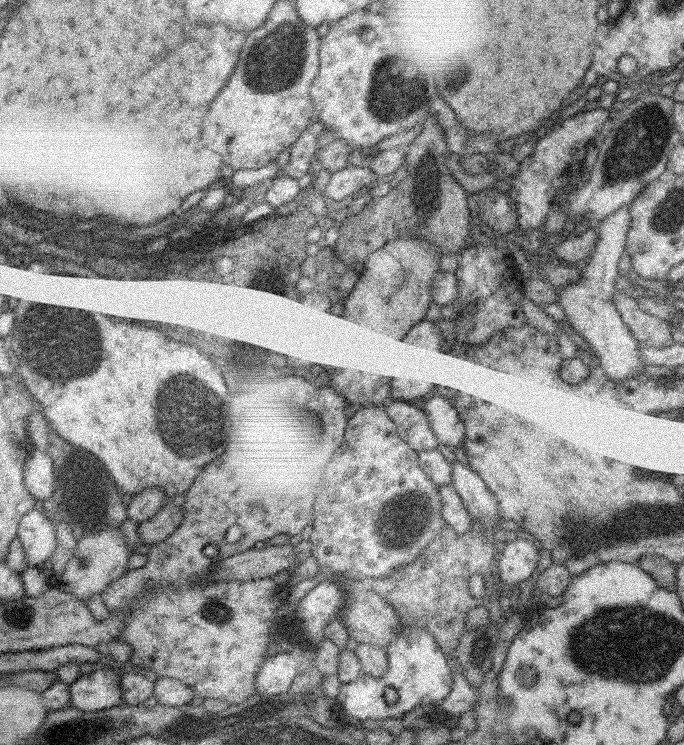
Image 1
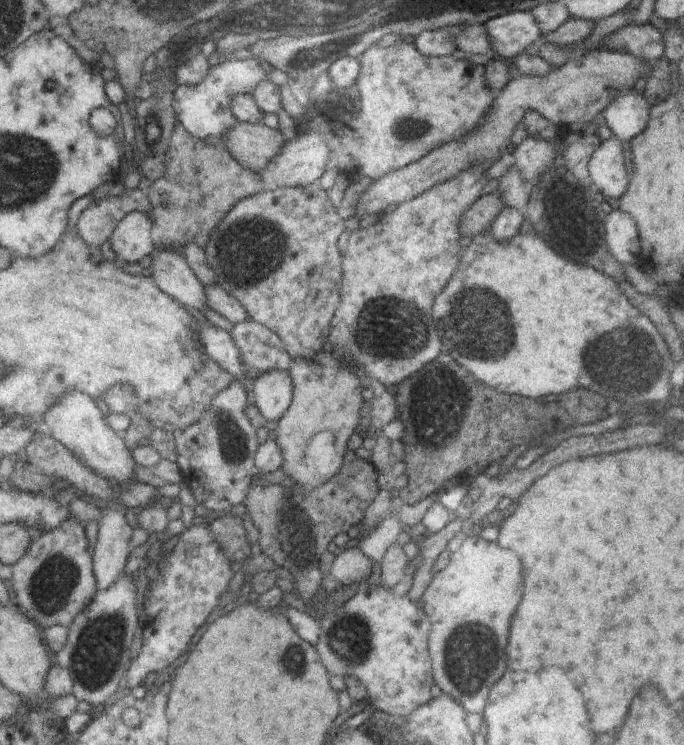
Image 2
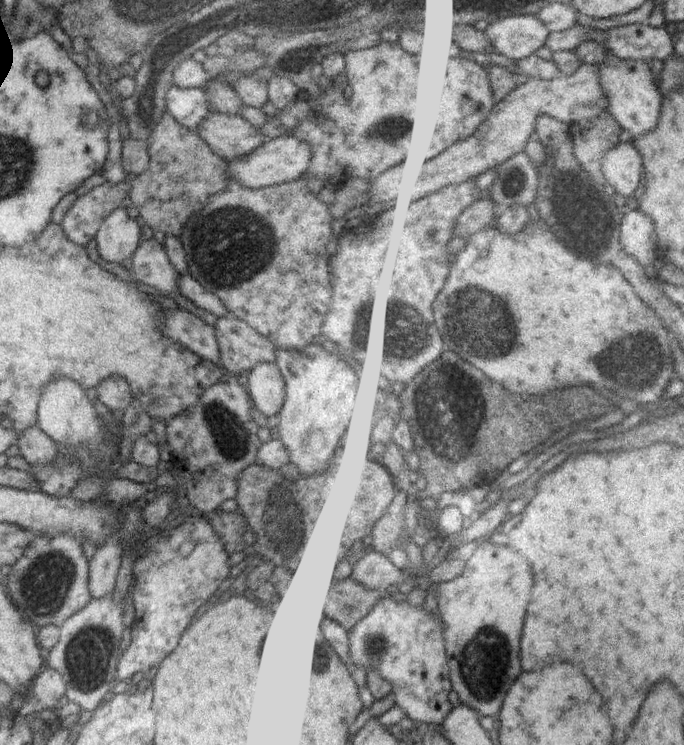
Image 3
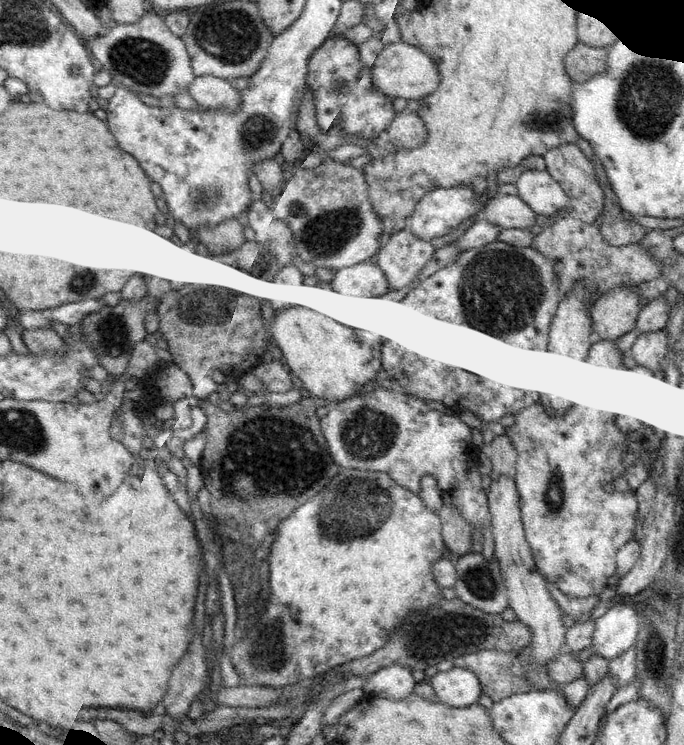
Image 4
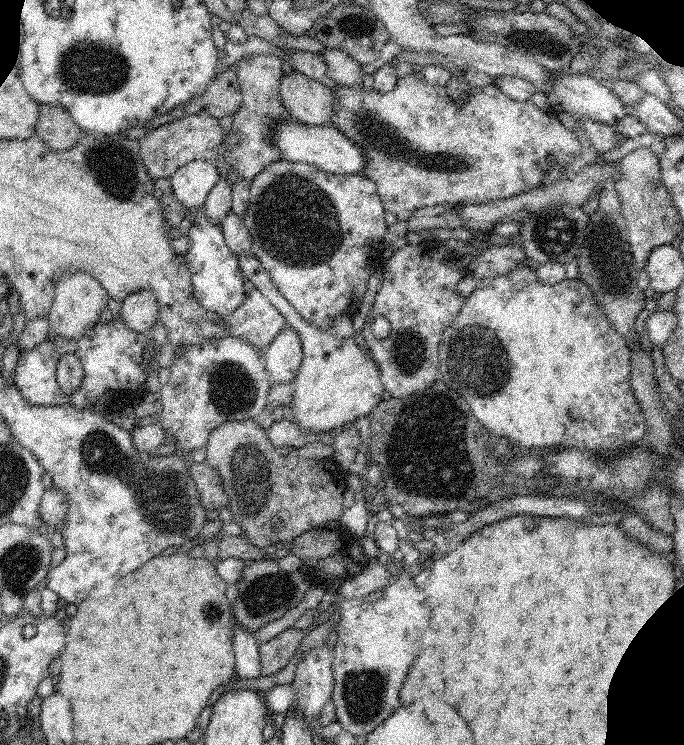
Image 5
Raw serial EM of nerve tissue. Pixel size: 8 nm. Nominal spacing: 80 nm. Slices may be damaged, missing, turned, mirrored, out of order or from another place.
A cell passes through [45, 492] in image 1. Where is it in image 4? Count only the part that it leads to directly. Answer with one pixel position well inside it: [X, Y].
[394, 683]

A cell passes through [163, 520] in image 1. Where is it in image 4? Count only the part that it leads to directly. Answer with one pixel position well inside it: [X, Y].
[457, 537]

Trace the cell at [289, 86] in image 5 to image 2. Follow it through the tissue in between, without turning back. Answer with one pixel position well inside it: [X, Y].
[254, 145]

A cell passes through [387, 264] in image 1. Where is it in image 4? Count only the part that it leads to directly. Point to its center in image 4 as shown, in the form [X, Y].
[332, 359]

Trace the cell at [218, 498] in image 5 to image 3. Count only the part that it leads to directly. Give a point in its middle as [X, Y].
[229, 524]

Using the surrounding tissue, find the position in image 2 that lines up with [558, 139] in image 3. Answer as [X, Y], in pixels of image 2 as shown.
[547, 137]

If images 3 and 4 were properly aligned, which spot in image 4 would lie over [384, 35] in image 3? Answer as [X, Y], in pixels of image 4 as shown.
[643, 537]

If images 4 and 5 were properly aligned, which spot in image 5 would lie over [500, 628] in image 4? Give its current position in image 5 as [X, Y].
[604, 221]

